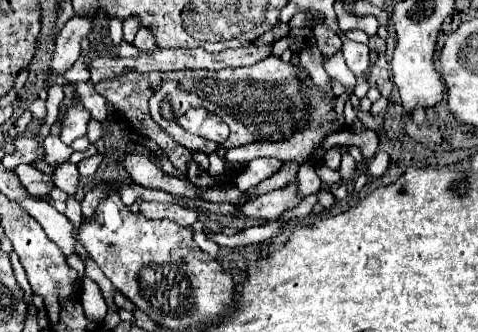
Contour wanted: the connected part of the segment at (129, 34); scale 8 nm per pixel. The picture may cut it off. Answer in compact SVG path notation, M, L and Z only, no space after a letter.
M127 18L127 20L123 20L123 40L125 40L125 42L133 42L137 30L139 30L139 20L137 20L137 18Z

